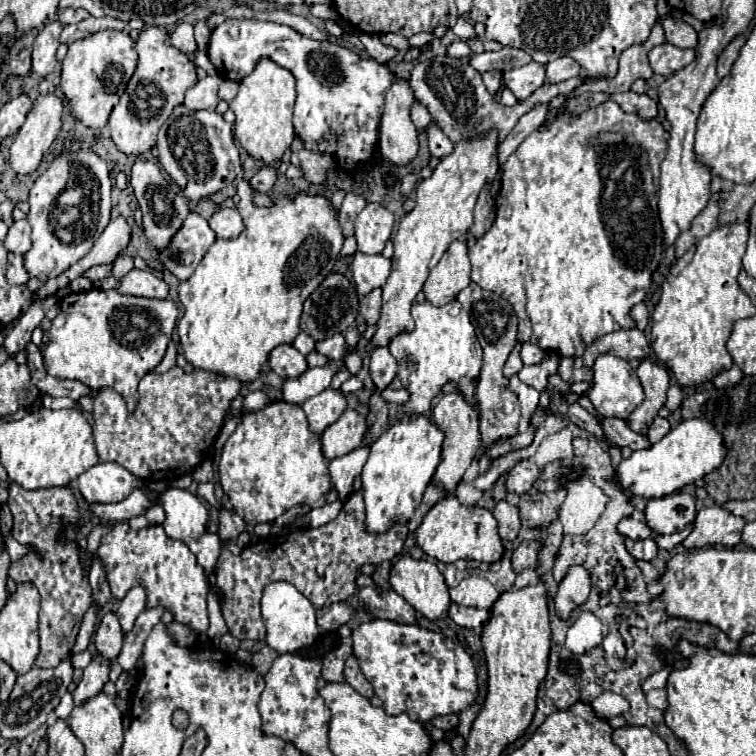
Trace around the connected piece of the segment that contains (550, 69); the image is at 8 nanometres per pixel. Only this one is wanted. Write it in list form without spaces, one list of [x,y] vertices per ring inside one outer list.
[[[561,56],[561,58],[545,64],[545,68],[547,68],[547,80],[551,84],[563,82],[563,80],[573,78],[573,76],[579,74],[579,64],[569,56]]]

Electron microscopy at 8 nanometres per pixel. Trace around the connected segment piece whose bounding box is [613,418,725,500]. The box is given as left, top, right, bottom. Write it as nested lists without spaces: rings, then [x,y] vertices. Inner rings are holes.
[[[699,418],[683,420],[659,442],[651,444],[645,450],[637,450],[629,458],[621,460],[617,472],[613,474],[613,480],[619,484],[621,490],[627,490],[635,496],[643,496],[649,500],[663,498],[687,484],[693,484],[695,480],[703,478],[703,474],[709,474],[713,468],[719,466],[719,462],[723,462],[723,454],[723,438],[719,438],[719,434],[715,434],[715,430],[707,426],[707,422]]]

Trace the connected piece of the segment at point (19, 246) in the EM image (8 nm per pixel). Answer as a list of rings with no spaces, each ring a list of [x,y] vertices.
[[[17,220],[9,228],[5,248],[13,254],[25,254],[31,248],[31,226],[27,220]]]

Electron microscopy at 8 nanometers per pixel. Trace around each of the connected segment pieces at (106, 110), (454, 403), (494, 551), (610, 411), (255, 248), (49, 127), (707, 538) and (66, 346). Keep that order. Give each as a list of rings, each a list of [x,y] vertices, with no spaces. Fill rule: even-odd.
[[[101,30],[99,34],[91,34],[91,38],[73,42],[65,60],[61,62],[61,90],[71,106],[71,114],[81,124],[103,130],[115,102],[119,100],[121,92],[127,88],[131,74],[135,72],[135,62],[137,54],[133,48],[133,40],[127,32]]]
[[[453,392],[453,394],[443,394],[441,396],[437,406],[433,408],[431,422],[437,428],[441,428],[443,434],[445,434],[443,448],[441,448],[441,462],[439,462],[439,466],[433,474],[431,484],[443,488],[447,494],[453,494],[457,484],[461,482],[465,470],[477,458],[477,452],[481,448],[479,446],[479,414],[477,414],[477,410],[467,406],[467,402],[463,400],[463,396],[459,392]]]
[[[455,496],[443,498],[437,502],[427,516],[419,530],[415,530],[417,546],[431,558],[441,562],[457,562],[457,560],[477,560],[477,562],[497,562],[503,556],[503,542],[497,534],[497,520],[495,516],[481,508],[481,506],[463,506],[457,502]]]
[[[601,354],[593,364],[593,388],[587,392],[599,416],[627,418],[645,398],[629,362]]]
[[[241,180],[237,184],[237,194],[240,197],[239,204],[237,204],[237,210],[239,214],[243,216],[243,222],[245,222],[245,230],[241,236],[237,236],[235,240],[217,240],[209,252],[203,256],[203,260],[199,262],[197,270],[193,272],[193,276],[185,282],[179,284],[179,298],[181,298],[181,304],[185,306],[185,314],[183,318],[179,320],[177,324],[177,330],[179,330],[179,336],[181,336],[181,344],[183,344],[183,354],[187,358],[187,362],[197,368],[197,370],[205,370],[205,372],[215,372],[215,374],[221,374],[221,376],[227,376],[227,378],[237,378],[241,382],[253,382],[259,378],[259,372],[261,372],[261,366],[267,362],[269,358],[269,352],[279,346],[279,344],[291,344],[295,340],[295,336],[299,334],[299,320],[301,320],[301,310],[303,310],[303,302],[309,298],[309,294],[323,282],[323,278],[327,278],[327,274],[333,272],[333,264],[339,256],[339,250],[343,246],[343,234],[341,234],[341,228],[339,228],[339,222],[337,222],[337,212],[333,210],[331,202],[323,196],[307,196],[307,194],[291,194],[287,198],[281,198],[277,200],[271,208],[255,208],[252,202],[251,188],[249,182]]]
[[[39,96],[33,110],[27,114],[25,124],[15,134],[9,148],[9,162],[17,174],[31,174],[39,168],[43,154],[53,144],[61,128],[63,102],[53,96]]]
[[[703,506],[697,512],[695,528],[693,532],[681,542],[683,548],[703,548],[709,544],[723,544],[727,548],[733,548],[741,542],[741,530],[745,528],[745,520],[739,516],[733,516],[721,506]]]
[[[99,288],[81,294],[71,292],[59,300],[59,314],[43,332],[45,370],[57,378],[79,380],[97,392],[113,388],[127,402],[127,410],[133,412],[139,402],[137,384],[163,360],[177,314],[173,300],[137,298]]]

